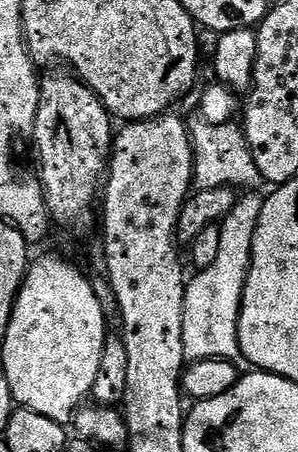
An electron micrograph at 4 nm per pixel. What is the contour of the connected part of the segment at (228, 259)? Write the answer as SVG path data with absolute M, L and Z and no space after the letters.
M246 192L238 200L237 206L220 222L219 255L215 255L215 263L200 270L196 274L197 278L194 281L192 278L186 284L183 347L190 362L223 359L232 363L239 371L246 368L247 362L237 339L237 319L241 314L241 295L245 290L245 280L253 258L253 236L264 206L260 192Z

